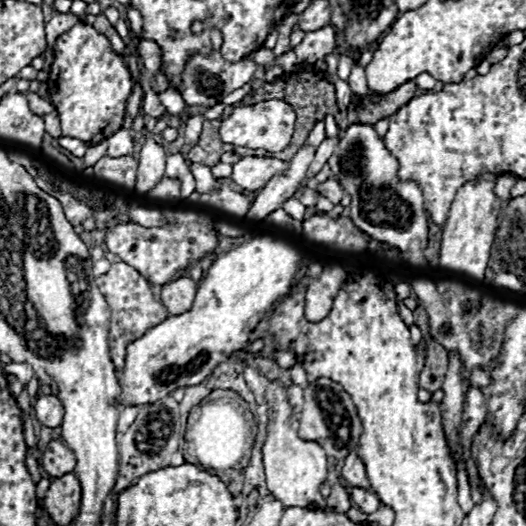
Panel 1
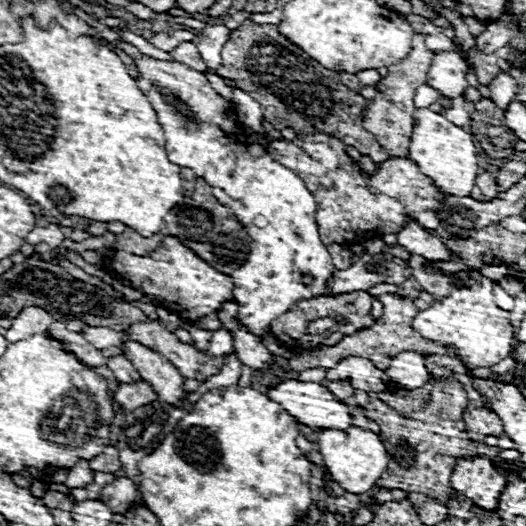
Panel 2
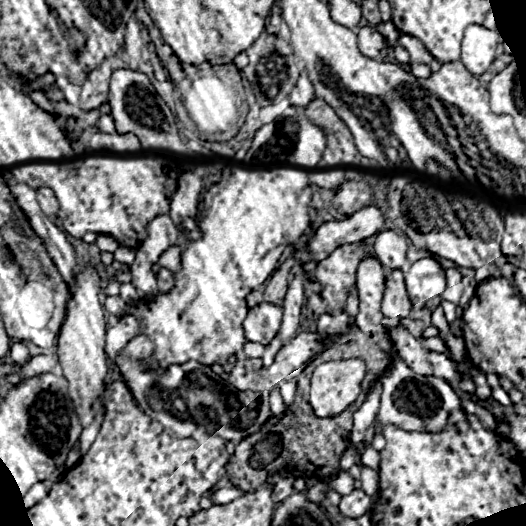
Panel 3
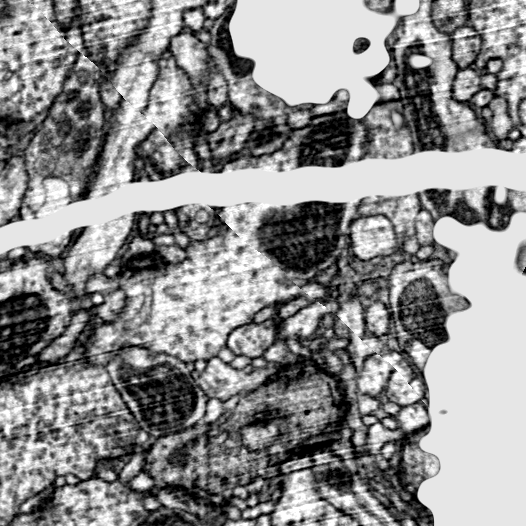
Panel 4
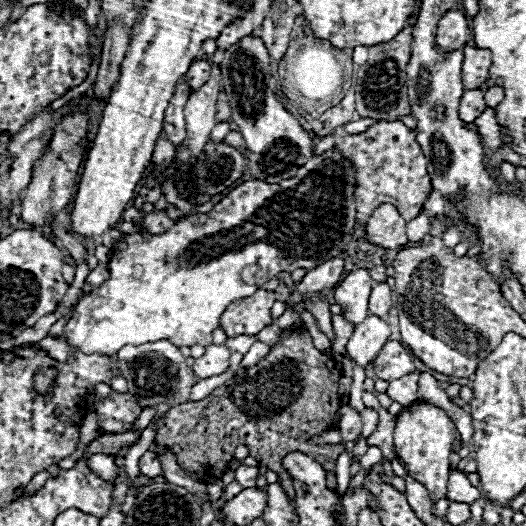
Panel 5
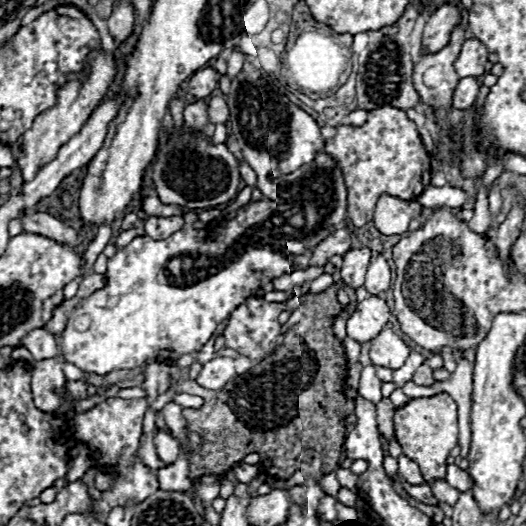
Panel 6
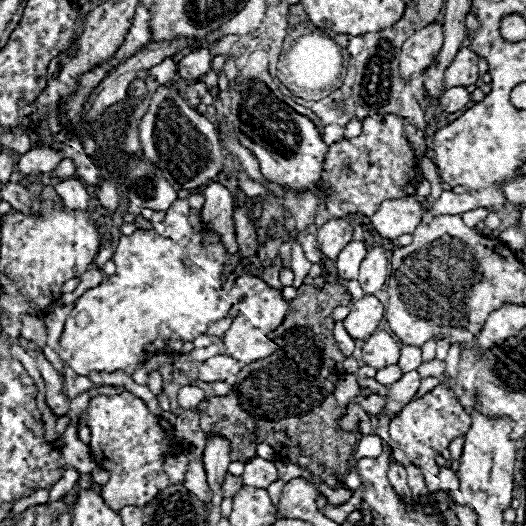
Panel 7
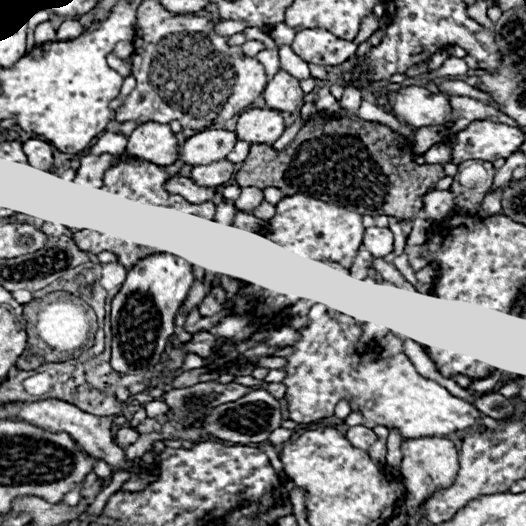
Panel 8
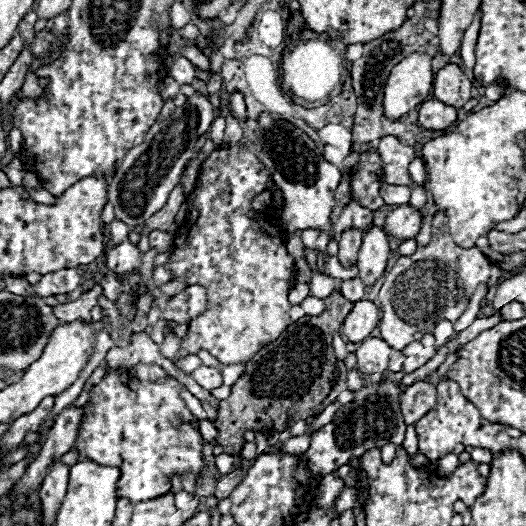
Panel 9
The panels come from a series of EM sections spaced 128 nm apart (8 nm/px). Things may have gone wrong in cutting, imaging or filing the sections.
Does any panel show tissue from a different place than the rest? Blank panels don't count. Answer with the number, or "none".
2

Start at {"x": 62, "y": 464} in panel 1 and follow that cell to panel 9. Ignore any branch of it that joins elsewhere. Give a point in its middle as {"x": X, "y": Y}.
{"x": 452, "y": 85}

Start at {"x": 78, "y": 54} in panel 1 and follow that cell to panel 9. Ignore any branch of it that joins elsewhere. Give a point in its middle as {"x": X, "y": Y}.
{"x": 454, "y": 421}

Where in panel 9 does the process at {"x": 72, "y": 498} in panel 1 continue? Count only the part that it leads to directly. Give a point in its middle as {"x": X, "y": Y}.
{"x": 412, "y": 80}

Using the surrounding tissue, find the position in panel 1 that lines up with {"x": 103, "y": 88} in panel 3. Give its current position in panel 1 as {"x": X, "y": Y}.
{"x": 312, "y": 497}

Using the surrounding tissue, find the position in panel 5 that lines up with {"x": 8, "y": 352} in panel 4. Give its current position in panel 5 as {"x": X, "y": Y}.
{"x": 0, "y": 331}

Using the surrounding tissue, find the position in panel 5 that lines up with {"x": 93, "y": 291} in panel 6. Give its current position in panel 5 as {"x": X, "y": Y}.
{"x": 92, "y": 280}

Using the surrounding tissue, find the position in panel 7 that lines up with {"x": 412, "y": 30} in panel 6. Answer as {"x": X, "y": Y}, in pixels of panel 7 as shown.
{"x": 406, "y": 35}

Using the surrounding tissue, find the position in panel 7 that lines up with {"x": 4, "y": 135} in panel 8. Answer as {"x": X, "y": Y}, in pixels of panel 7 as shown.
{"x": 480, "y": 81}

